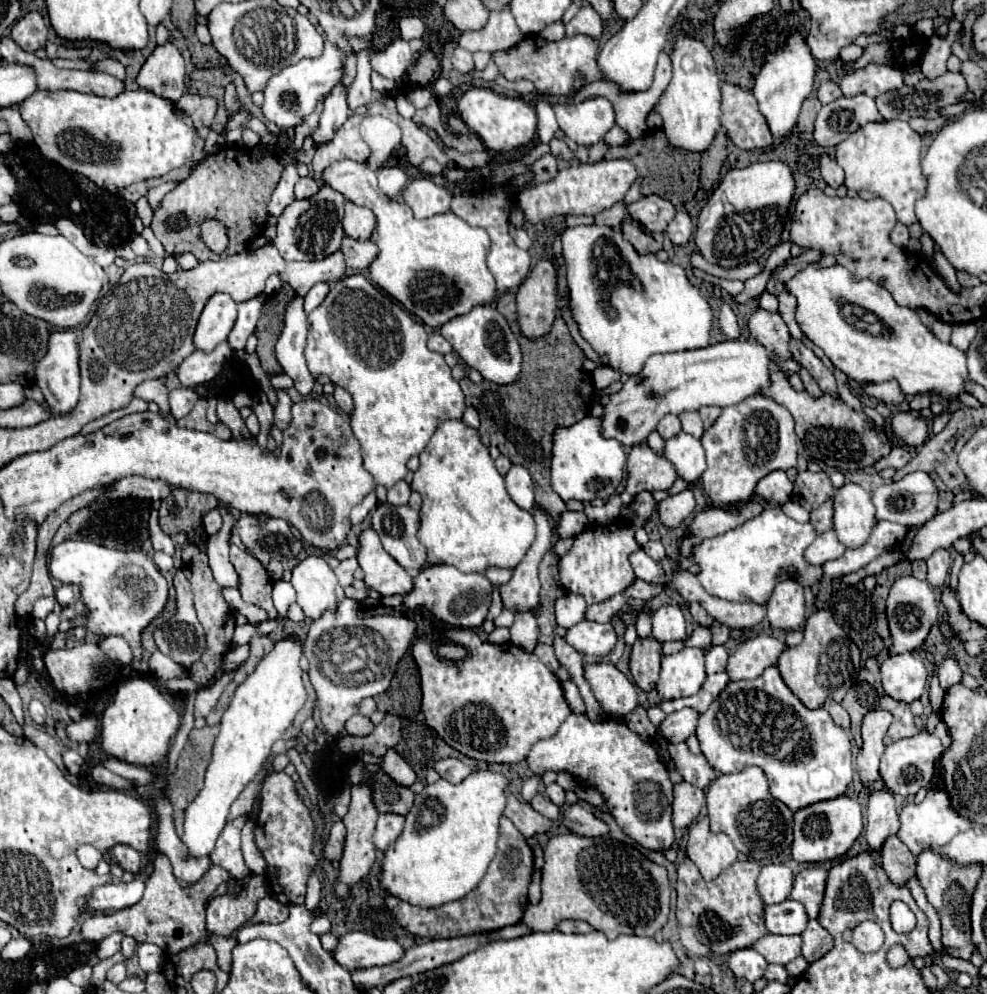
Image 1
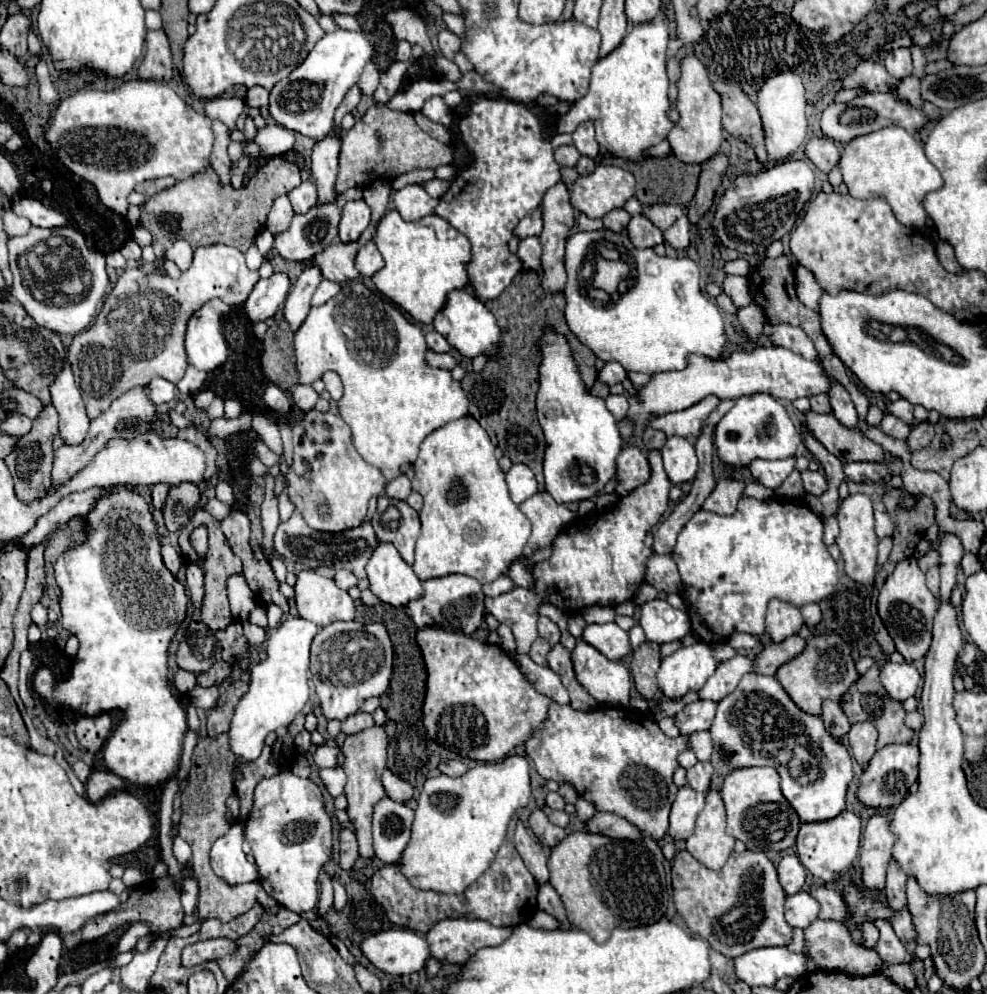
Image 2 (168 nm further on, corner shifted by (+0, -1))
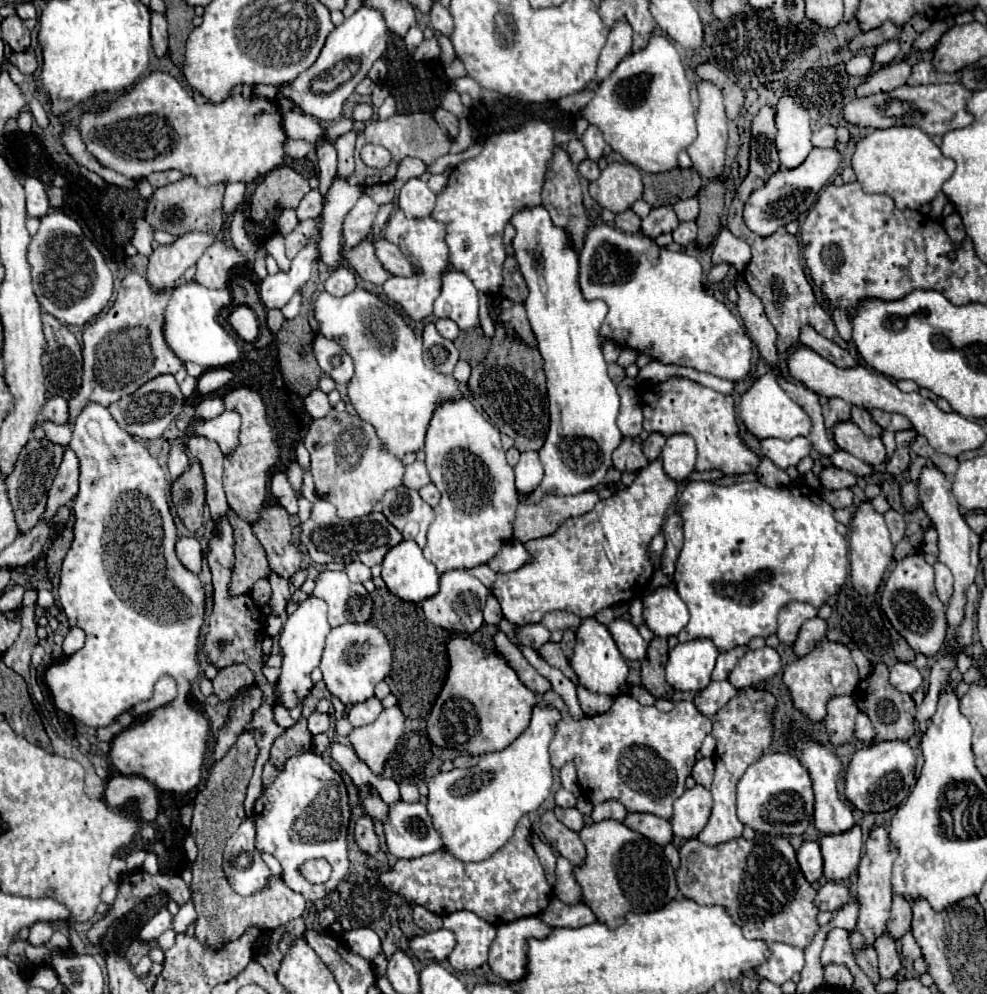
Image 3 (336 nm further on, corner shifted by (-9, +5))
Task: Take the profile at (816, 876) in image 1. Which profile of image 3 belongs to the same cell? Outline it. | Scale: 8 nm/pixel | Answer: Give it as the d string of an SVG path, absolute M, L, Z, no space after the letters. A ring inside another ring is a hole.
M882 934L882 940L878 940L878 944L874 944L874 948L876 948L878 960L880 960L880 976L894 978L902 966L894 940L886 940L886 934Z

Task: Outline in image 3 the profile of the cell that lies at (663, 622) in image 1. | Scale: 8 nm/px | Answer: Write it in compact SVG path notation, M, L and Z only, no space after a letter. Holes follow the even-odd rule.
M672 586L646 590L642 596L644 624L656 636L676 636L690 620L688 608Z

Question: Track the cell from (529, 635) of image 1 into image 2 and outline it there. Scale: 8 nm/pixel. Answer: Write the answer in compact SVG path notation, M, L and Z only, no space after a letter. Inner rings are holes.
M649 450L647 460L653 470L647 484L621 498L613 510L575 520L555 538L551 558L535 564L533 568L535 590L517 586L517 590L511 590L509 594L485 600L487 612L513 630L517 654L527 654L529 646L539 638L537 606L541 602L567 606L567 612L577 612L585 606L617 606L635 596L643 582L645 558L651 554L651 550L645 550L643 538L647 536L647 530L653 530L667 510L667 496L671 488L671 482L663 470L661 452Z

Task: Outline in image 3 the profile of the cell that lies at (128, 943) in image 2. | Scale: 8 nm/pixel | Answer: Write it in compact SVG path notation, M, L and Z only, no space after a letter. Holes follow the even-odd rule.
M162 908L142 930L140 930L140 938L142 940L156 940L162 932L166 932L166 930L170 930L172 928L172 914L168 912L168 908Z

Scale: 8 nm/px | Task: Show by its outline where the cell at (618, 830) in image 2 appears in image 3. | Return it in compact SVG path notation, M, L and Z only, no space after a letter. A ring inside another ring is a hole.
M628 814L624 824L660 846L672 842L672 824L666 818L654 814Z

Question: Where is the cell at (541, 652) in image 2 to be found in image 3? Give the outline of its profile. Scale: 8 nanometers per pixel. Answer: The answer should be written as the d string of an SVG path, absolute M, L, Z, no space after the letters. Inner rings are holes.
M502 618L498 628L516 644L516 646L530 646L530 648L540 648L544 642L550 640L548 628L544 628L540 622L538 624L512 624L510 620Z

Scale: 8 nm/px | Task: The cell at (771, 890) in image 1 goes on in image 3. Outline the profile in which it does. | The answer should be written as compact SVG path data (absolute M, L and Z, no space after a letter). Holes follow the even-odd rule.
M804 842L798 850L798 864L806 876L806 880L810 880L810 884L818 882L822 878L822 852L820 852L820 844L818 842Z

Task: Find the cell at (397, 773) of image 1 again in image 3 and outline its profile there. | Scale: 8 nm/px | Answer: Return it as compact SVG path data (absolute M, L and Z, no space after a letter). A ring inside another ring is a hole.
M400 784L400 794L402 794L404 802L418 802L418 798L420 798L418 788L414 784Z

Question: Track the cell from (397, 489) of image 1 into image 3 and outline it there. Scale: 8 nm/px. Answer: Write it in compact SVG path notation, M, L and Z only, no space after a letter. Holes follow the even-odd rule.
M416 460L414 464L406 466L406 474L404 474L404 486L408 488L414 488L414 490L420 490L422 486L430 484L430 474L428 474L428 468L424 462Z

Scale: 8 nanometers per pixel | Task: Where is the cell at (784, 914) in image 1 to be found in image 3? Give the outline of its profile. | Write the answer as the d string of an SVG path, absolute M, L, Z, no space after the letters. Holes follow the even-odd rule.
M828 882L818 890L818 908L820 910L838 910L842 908L850 898L850 888L846 884Z

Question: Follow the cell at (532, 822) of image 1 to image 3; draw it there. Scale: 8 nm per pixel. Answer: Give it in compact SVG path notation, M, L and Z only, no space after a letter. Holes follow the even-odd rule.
M548 810L540 818L540 828L546 842L560 852L560 856L568 858L574 866L582 866L586 858L586 848L576 832L570 832L562 822L556 820L554 812Z

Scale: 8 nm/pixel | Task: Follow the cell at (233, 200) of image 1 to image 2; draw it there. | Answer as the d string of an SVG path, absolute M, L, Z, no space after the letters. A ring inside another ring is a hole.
M281 156L267 160L267 164L255 172L247 186L237 190L231 188L231 182L221 182L217 172L209 166L207 170L197 172L195 176L181 180L171 188L153 194L143 206L139 224L151 232L157 260L161 260L171 244L179 238L187 240L195 250L211 244L229 244L245 252L253 244L255 236L265 228L267 212L273 200L281 194L289 194L289 190L299 184L301 176L297 164L287 162Z

